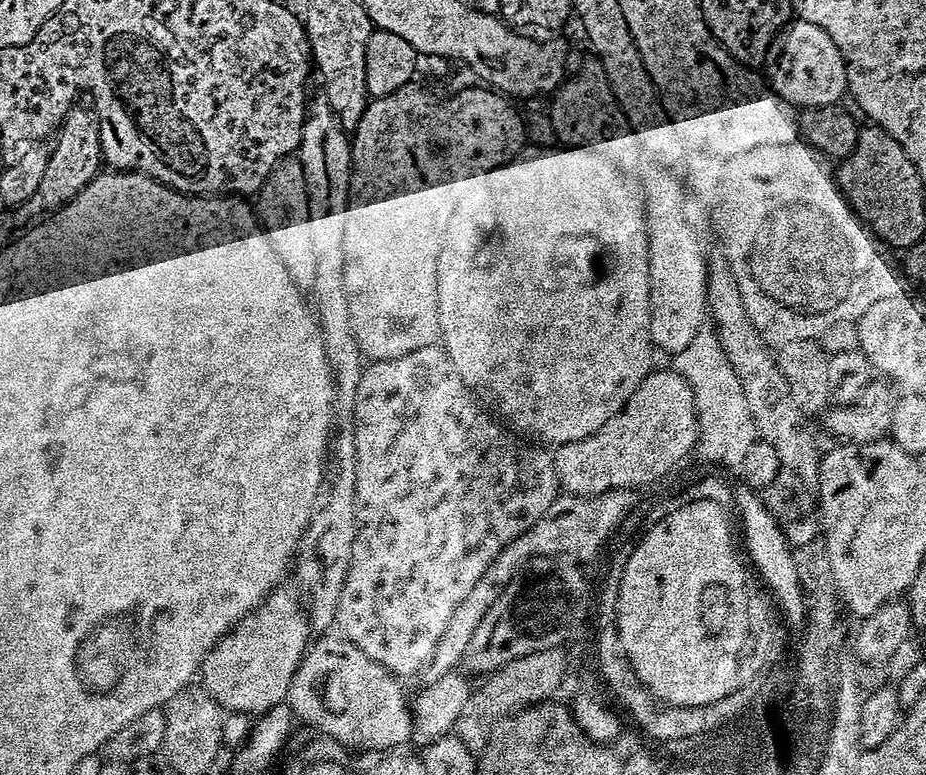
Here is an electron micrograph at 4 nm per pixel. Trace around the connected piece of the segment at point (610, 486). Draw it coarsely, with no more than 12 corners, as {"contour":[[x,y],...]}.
{"contour":[[653,370],[555,449],[565,493],[660,480],[697,447],[692,387]]}

